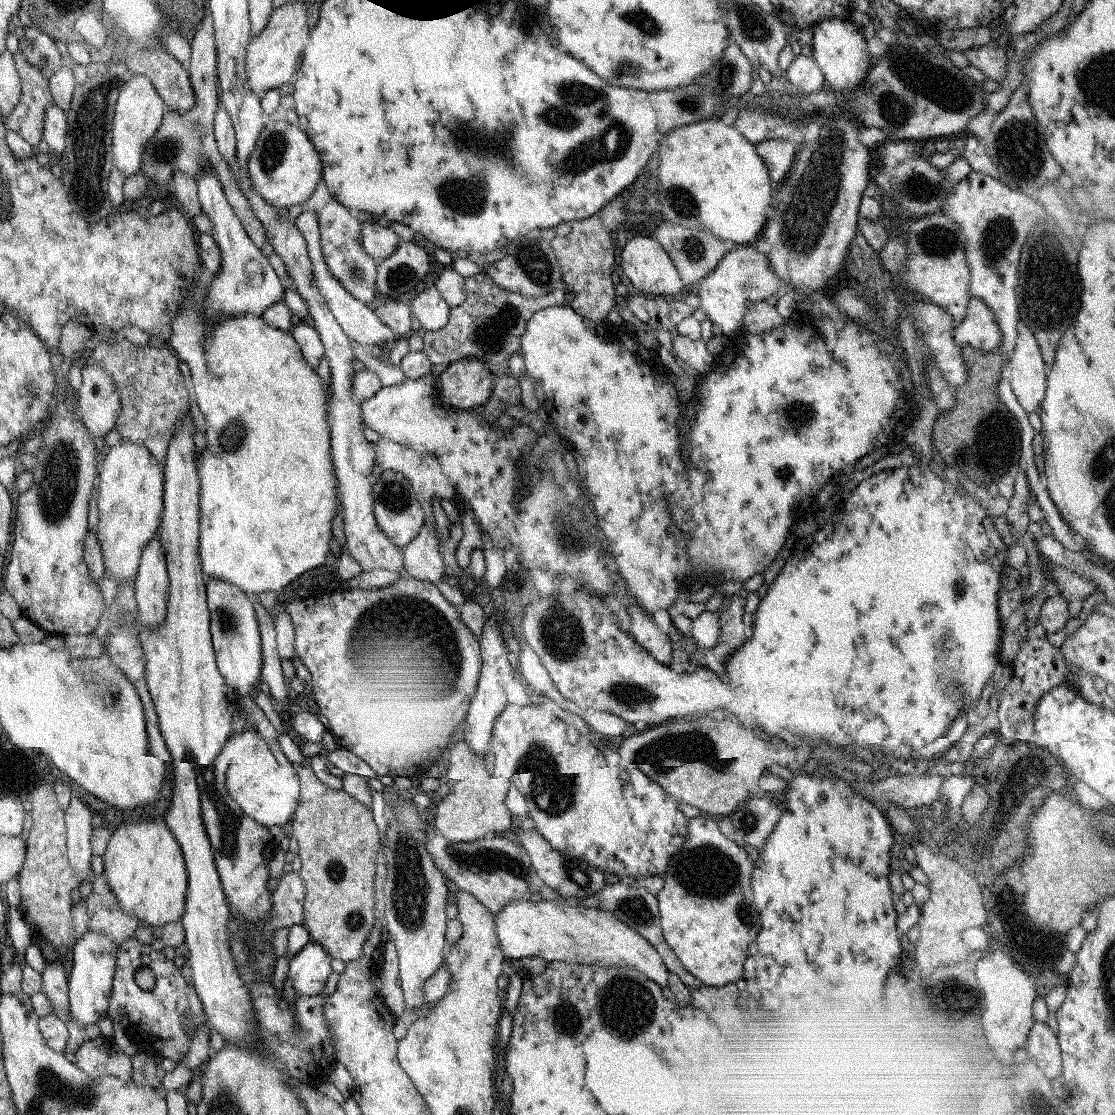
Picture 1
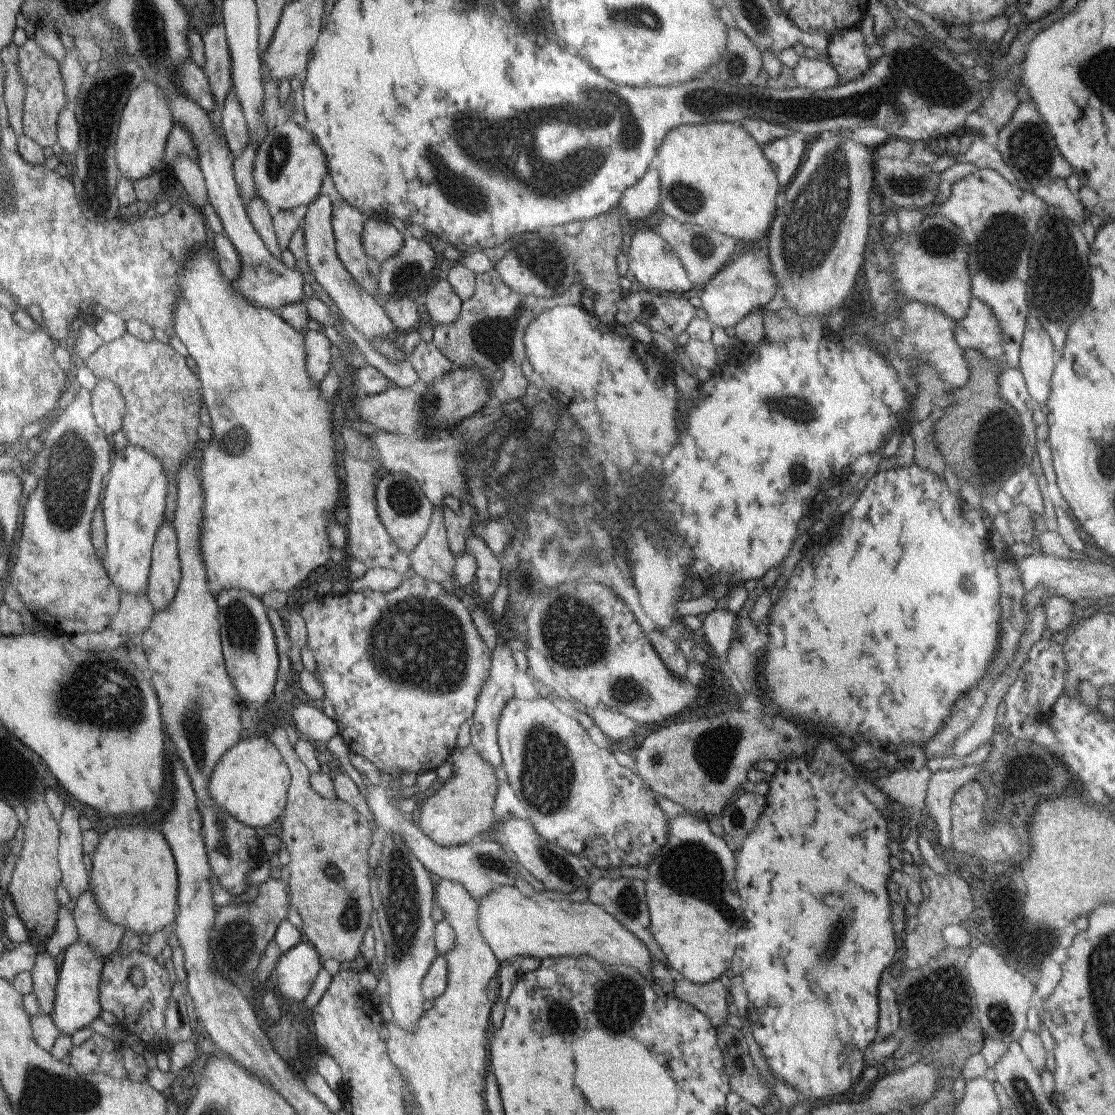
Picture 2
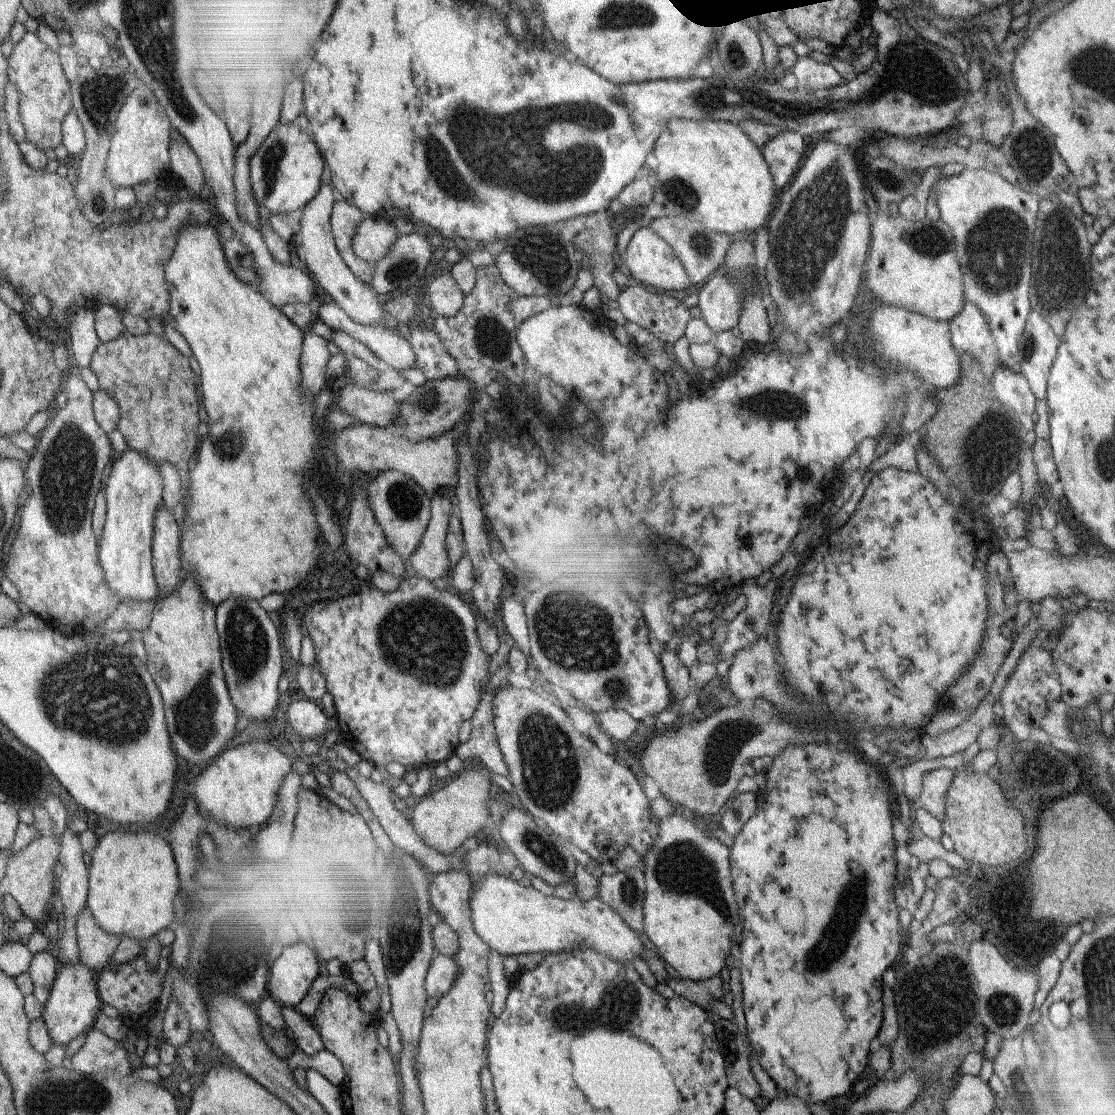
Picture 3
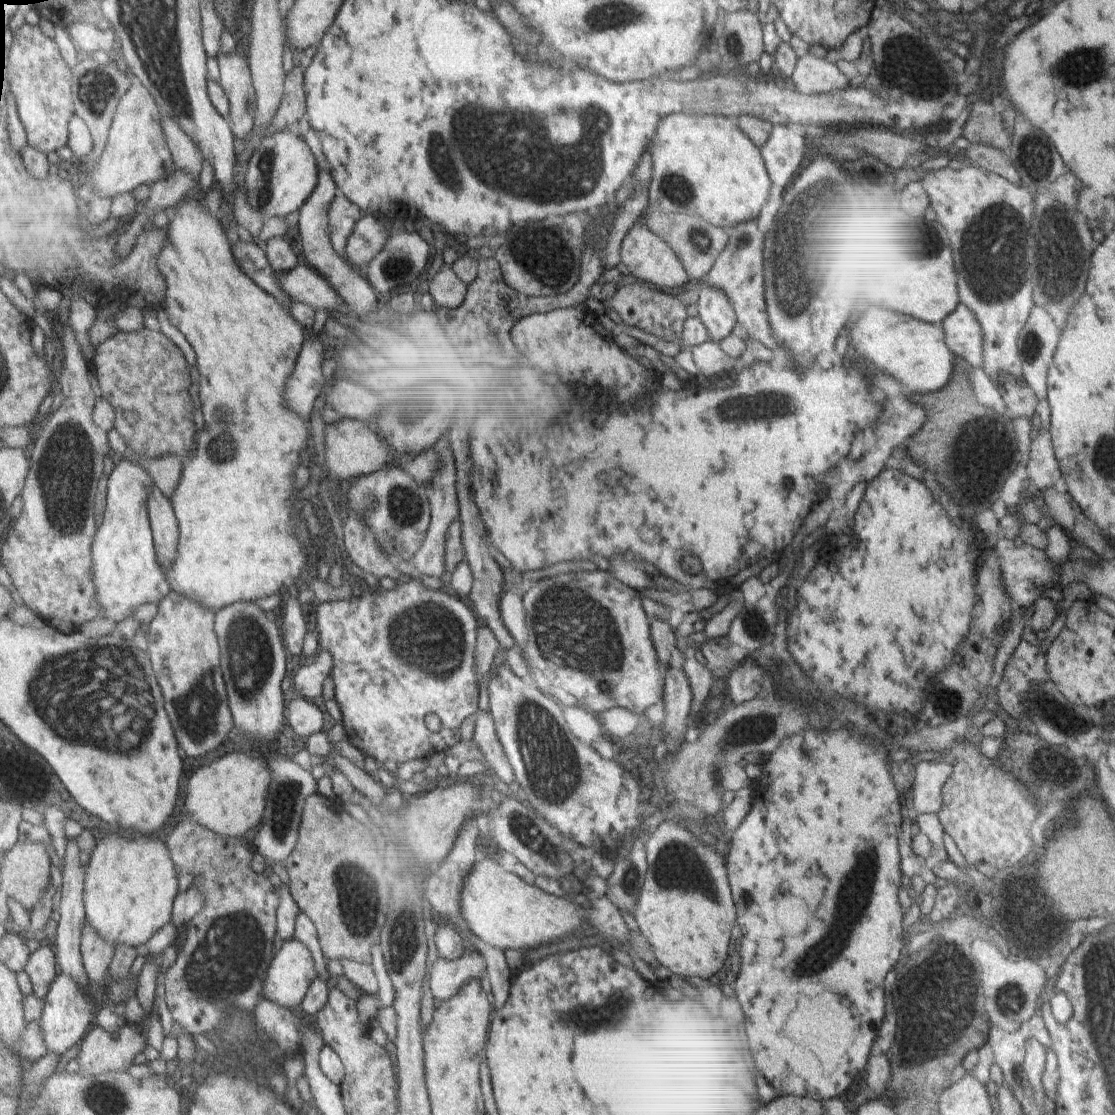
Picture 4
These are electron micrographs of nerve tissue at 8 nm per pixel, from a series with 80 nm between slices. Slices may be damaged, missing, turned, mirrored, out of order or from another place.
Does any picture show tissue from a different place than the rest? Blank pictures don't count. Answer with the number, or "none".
none

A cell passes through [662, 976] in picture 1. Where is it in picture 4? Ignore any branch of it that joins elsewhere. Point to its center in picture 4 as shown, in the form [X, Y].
[504, 912]

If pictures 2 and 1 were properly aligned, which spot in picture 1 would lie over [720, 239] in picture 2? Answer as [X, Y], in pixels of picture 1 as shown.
[711, 239]

